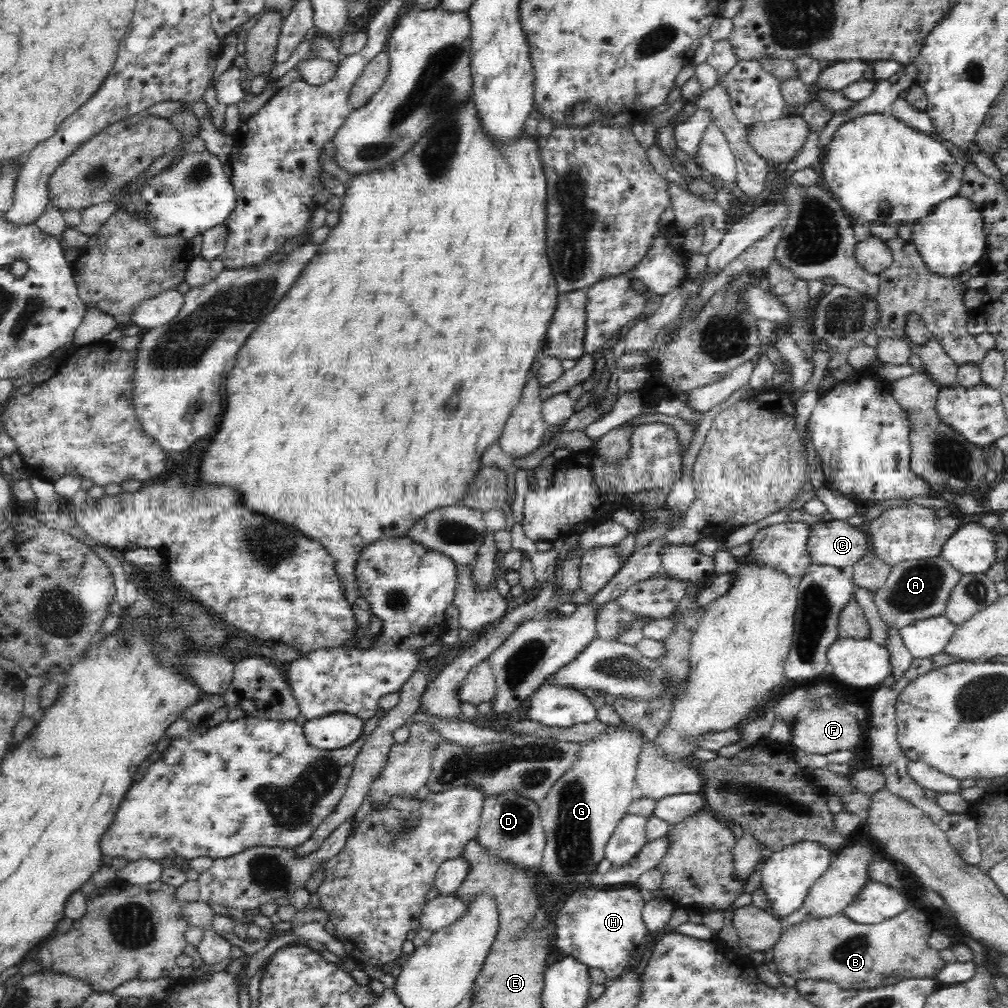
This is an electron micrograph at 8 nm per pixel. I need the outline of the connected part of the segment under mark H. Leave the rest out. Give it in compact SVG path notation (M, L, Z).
M600 886L580 888L580 892L573 892L556 912L553 920L556 929L556 948L562 956L573 957L589 969L597 968L604 971L607 978L616 978L628 968L628 950L646 942L649 930L645 928L642 911L646 900L641 896L642 891L637 888L624 888L624 890L608 890Z

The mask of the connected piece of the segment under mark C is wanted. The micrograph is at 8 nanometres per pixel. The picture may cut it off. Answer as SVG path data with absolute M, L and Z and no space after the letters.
M846 520L819 521L811 526L807 554L814 565L848 571L868 553L871 550L864 531Z

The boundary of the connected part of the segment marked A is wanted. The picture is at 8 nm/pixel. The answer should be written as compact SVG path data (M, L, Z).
M941 556L899 562L891 568L884 586L873 593L872 603L889 629L900 630L920 619L944 615L948 596L961 576Z

